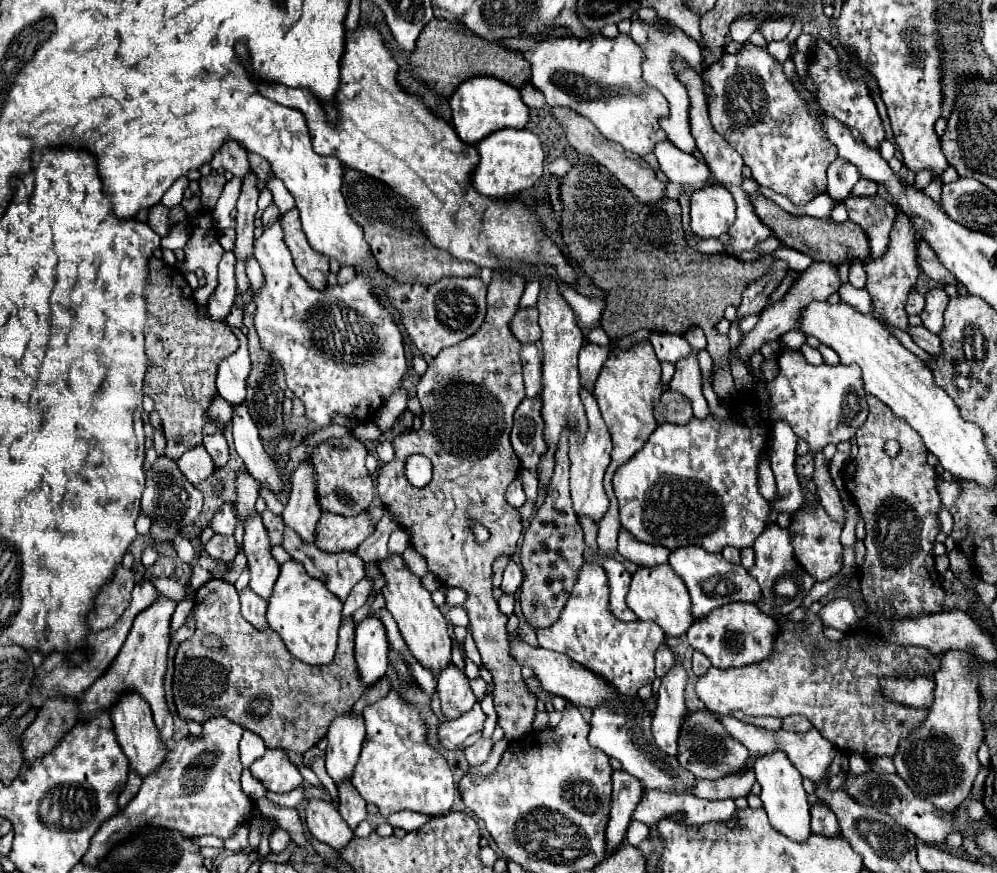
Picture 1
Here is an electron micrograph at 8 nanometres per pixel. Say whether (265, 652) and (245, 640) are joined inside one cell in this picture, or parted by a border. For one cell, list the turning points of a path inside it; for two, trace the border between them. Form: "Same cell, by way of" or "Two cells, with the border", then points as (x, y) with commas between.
Same cell, by way of (255, 649)

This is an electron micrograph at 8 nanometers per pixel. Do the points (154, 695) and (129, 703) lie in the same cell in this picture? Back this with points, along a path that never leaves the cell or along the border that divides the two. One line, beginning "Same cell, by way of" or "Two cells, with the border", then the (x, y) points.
Two cells, with the border (109, 711), (125, 693), (140, 695), (141, 699), (144, 699), (152, 709), (153, 719), (159, 728), (161, 739), (170, 744)

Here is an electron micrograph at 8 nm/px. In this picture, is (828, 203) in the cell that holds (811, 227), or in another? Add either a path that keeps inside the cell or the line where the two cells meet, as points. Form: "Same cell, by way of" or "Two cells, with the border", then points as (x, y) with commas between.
Two cells, with the border (758, 191), (794, 216), (830, 217)

